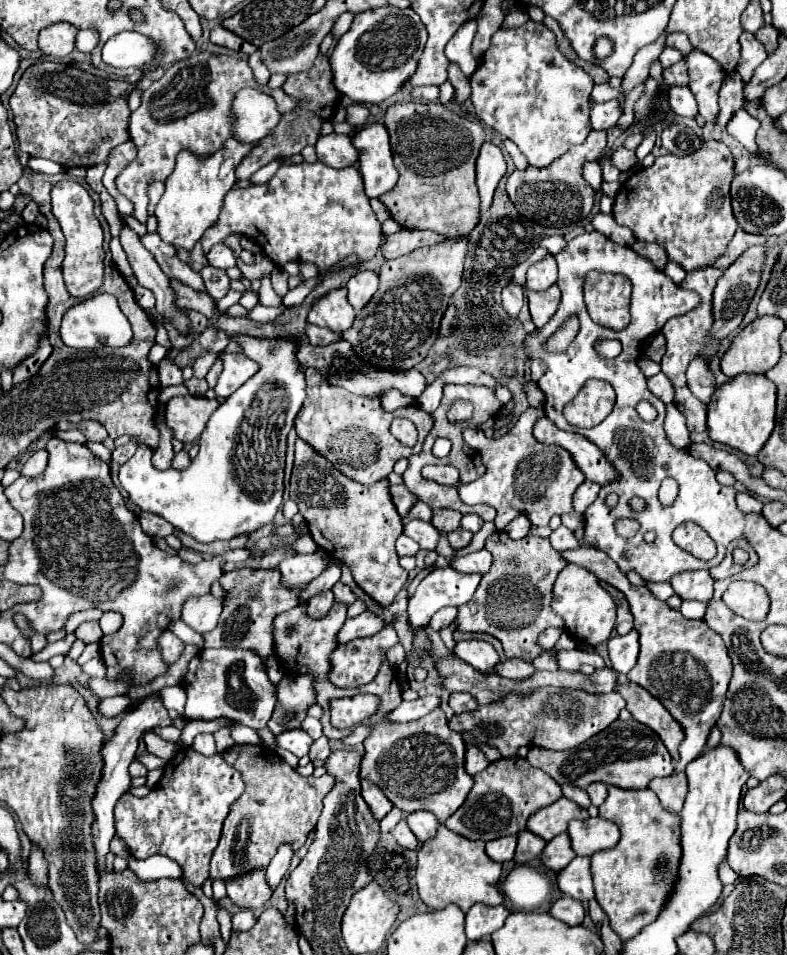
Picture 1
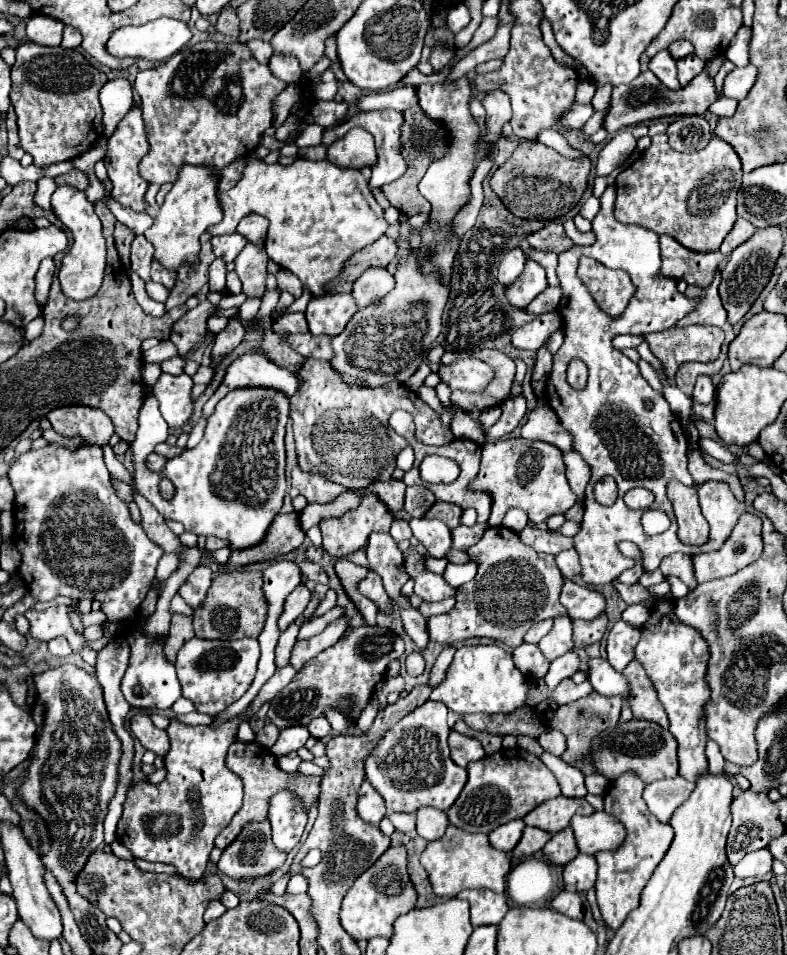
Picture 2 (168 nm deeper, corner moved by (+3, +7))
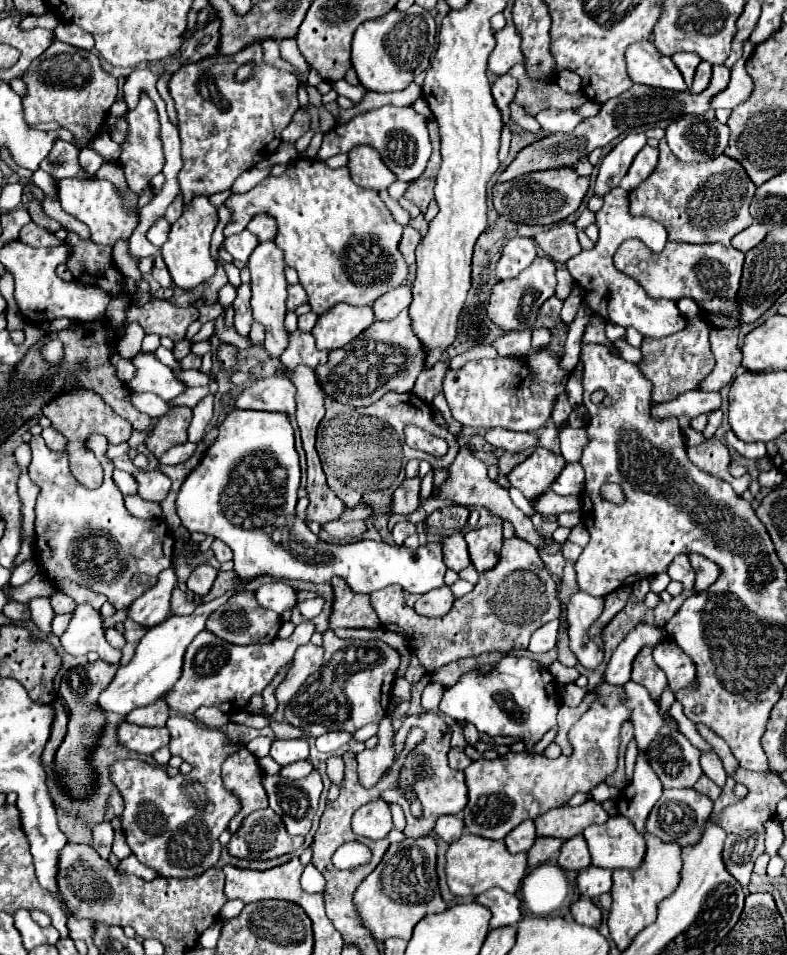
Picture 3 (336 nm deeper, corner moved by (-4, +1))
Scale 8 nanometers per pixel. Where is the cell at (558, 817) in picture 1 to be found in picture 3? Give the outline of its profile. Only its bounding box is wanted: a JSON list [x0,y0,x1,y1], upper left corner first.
[535,800,609,840]

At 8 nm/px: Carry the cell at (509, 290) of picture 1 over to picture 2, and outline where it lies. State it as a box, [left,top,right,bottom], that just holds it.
[498,248,526,288]

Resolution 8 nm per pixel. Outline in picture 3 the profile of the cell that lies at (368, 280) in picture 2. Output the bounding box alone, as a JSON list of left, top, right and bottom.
[373,286,411,320]

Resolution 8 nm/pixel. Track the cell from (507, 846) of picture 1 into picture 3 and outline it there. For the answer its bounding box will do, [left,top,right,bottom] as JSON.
[505,820,535,854]

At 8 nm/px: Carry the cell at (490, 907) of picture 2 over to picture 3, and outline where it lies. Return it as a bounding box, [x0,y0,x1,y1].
[477,888,521,928]

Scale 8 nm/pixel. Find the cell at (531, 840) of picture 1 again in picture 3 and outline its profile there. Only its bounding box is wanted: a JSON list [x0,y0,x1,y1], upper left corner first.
[527,838,563,868]

